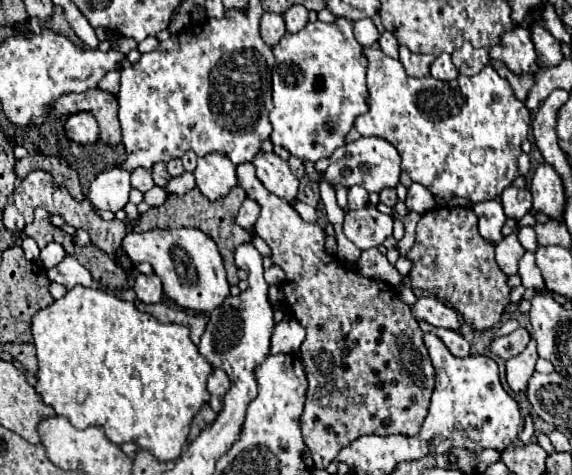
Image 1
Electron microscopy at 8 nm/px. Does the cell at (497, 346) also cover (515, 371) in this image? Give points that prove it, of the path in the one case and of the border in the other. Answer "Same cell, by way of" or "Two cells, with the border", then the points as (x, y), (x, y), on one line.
Two cells, with the border (506, 361), (516, 357), (516, 355), (520, 355), (528, 346), (531, 336)

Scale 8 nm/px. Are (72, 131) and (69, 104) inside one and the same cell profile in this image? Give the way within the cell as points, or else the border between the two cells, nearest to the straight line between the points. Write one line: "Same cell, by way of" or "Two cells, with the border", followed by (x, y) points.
Two cells, with the border (67, 116), (75, 115), (76, 113), (81, 112), (88, 112), (89, 114), (94, 115), (100, 128), (100, 140)

